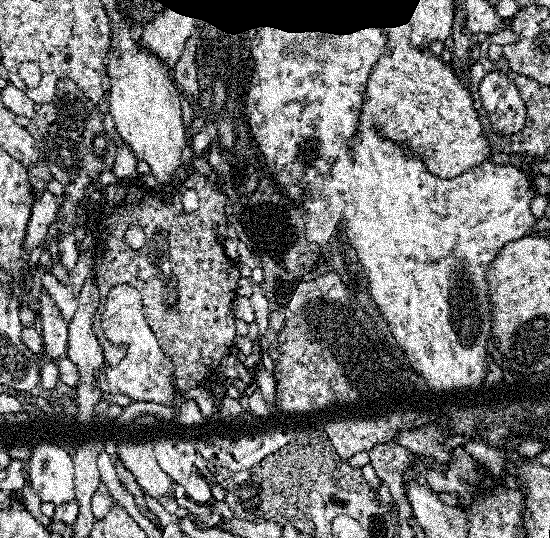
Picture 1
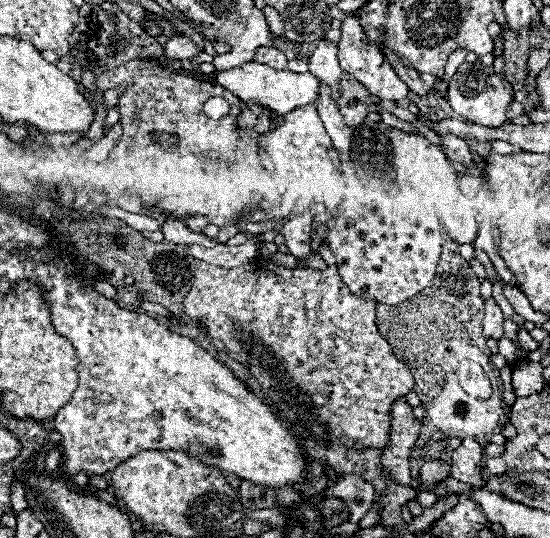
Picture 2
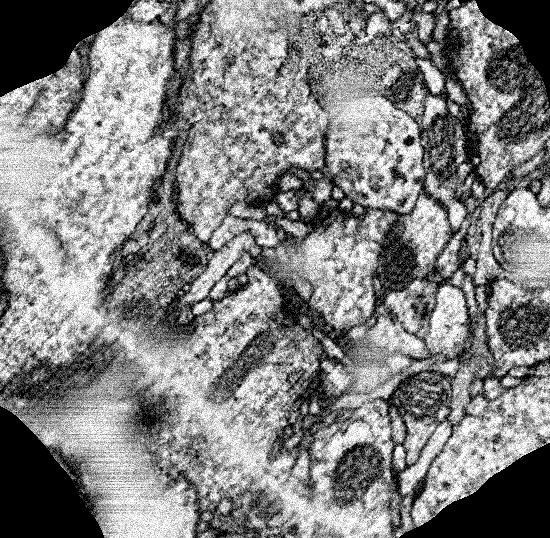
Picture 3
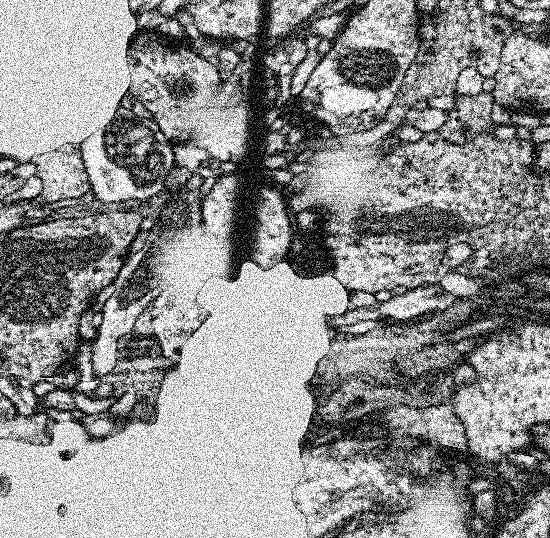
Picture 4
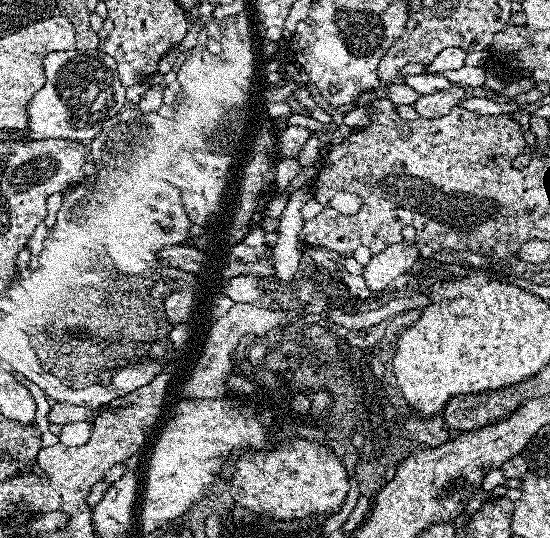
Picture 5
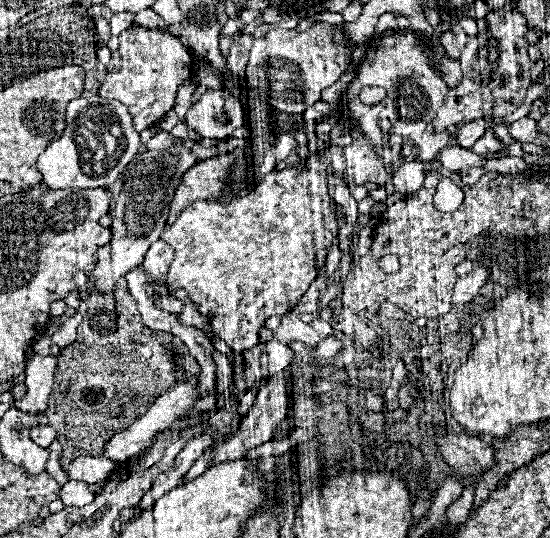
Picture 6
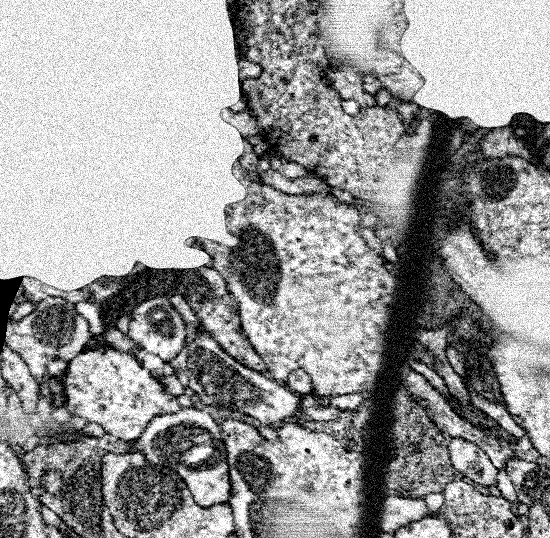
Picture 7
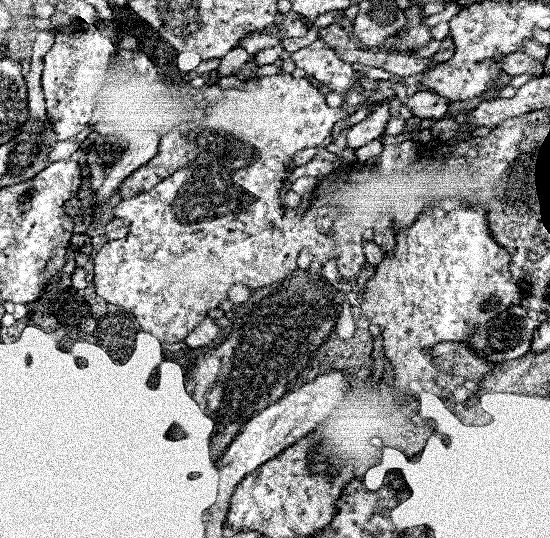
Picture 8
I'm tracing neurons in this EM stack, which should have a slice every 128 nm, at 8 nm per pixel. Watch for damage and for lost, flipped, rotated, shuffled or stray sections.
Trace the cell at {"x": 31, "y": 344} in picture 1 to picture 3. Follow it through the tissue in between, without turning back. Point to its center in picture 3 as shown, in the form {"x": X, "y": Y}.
{"x": 398, "y": 431}

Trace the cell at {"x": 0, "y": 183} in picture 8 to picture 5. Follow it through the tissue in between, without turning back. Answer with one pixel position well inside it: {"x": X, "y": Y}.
{"x": 59, "y": 111}

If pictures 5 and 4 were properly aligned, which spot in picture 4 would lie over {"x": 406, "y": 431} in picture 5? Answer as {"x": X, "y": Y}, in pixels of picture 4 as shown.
{"x": 512, "y": 467}

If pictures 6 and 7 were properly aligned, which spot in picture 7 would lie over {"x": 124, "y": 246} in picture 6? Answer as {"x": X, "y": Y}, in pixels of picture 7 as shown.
{"x": 299, "y": 421}

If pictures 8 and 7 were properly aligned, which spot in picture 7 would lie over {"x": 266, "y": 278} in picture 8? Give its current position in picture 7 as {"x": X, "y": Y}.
{"x": 368, "y": 235}

